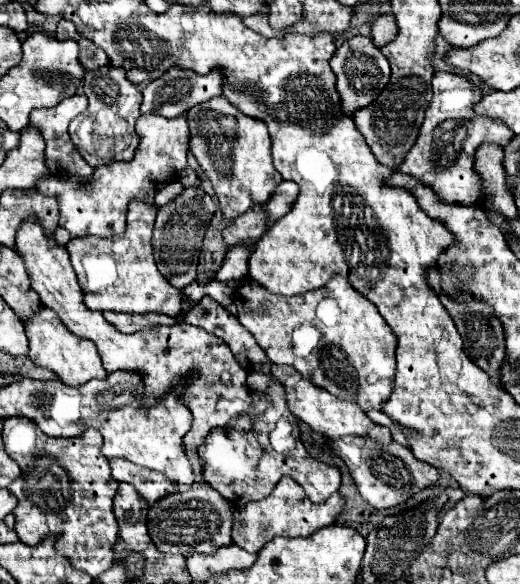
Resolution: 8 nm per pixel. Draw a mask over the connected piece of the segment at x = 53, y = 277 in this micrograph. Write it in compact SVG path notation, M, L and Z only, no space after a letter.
M34 216L26 218L16 230L16 252L22 256L26 272L32 280L32 288L38 292L42 304L52 308L70 332L96 344L106 372L136 370L142 374L146 386L144 400L148 400L148 404L160 400L166 390L180 386L180 380L186 372L198 370L198 378L192 380L184 392L184 404L188 404L194 414L194 424L184 436L184 452L196 452L202 440L206 440L206 432L220 424L228 424L234 414L250 408L250 414L256 416L268 408L266 396L248 390L246 370L236 362L232 352L228 352L224 340L216 340L216 336L204 332L202 328L178 322L174 326L152 326L134 334L122 334L104 320L102 312L90 312L84 308L82 292L68 258L68 250L60 246L54 236L50 236L36 222Z

